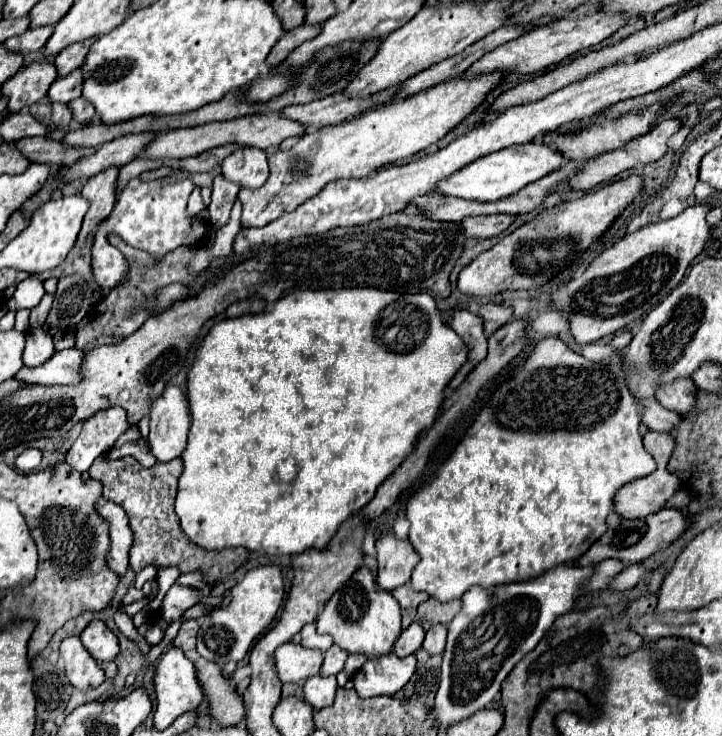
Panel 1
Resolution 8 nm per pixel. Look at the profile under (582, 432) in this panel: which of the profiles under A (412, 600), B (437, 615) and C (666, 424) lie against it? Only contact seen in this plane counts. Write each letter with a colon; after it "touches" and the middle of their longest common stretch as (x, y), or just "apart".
A: touches (418, 590)
B: touches (444, 602)
C: touches (640, 414)

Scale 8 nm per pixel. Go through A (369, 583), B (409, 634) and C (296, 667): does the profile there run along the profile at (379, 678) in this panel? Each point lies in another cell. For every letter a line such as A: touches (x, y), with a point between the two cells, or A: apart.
A: touches (380, 656)
B: touches (400, 656)
C: apart

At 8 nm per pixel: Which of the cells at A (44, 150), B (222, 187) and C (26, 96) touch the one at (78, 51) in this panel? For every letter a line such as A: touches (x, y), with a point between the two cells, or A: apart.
A: apart
B: apart
C: touches (55, 69)

